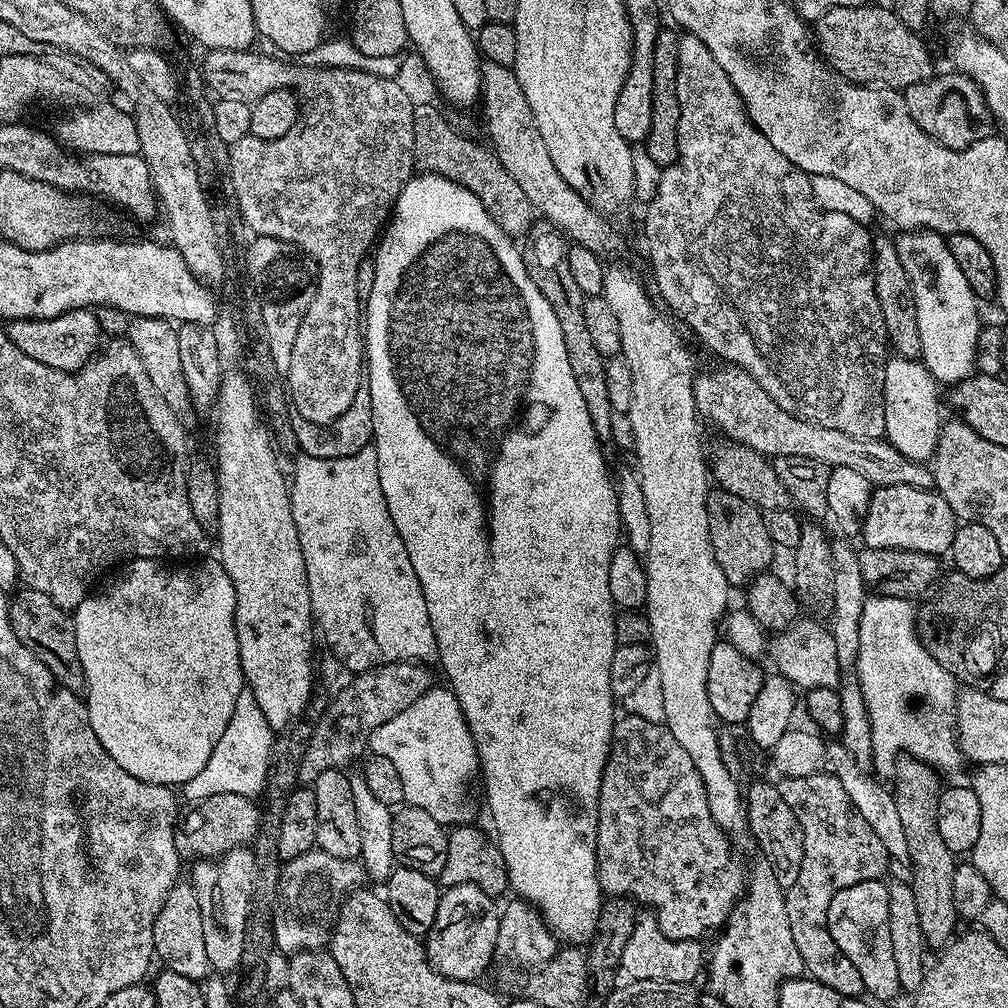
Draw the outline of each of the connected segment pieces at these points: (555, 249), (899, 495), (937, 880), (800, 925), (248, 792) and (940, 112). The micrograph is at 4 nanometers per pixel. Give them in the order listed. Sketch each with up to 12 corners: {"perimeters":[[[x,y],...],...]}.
{"perimeters":[[[547,222],[523,241],[526,274],[562,326],[574,382],[612,439],[606,357],[586,330],[570,244]],[[873,491],[869,548],[940,558],[958,521],[939,492]],[[895,766],[924,943],[957,935],[957,853],[942,842],[937,769]],[[831,771],[778,784],[804,831],[790,934],[811,979],[865,995],[830,938],[838,890],[890,857]],[[238,694],[210,762],[183,785],[192,802],[265,791],[274,730]],[[955,70],[903,89],[910,118],[947,148],[993,135],[972,77]]]}

